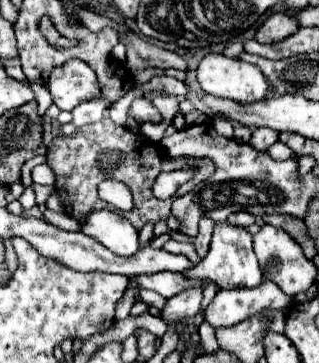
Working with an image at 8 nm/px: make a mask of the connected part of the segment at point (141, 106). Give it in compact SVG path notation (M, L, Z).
M136 98L130 106L130 114L136 116L136 118L142 118L144 122L160 122L160 114L156 112L156 108L152 106L150 100L146 98Z

